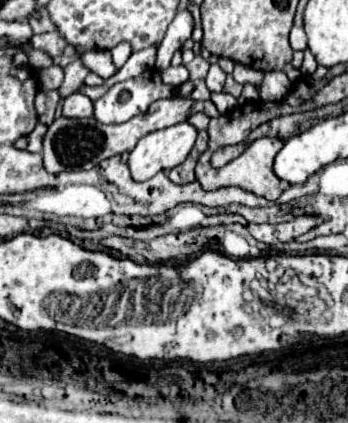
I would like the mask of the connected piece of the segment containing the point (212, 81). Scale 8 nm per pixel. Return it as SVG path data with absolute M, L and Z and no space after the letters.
M211 64L205 82L207 82L207 88L211 92L221 92L221 88L225 84L225 72L219 68L219 64Z

